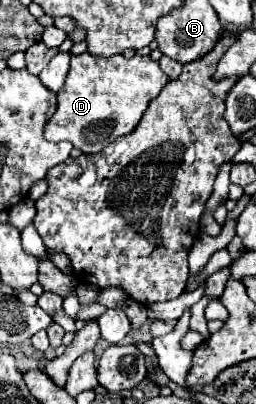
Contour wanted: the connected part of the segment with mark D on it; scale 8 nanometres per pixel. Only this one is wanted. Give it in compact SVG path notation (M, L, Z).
M73 55L65 85L57 93L57 109L45 123L43 137L47 141L69 141L75 149L87 155L99 153L105 145L113 143L121 135L131 133L137 127L151 99L159 95L165 83L167 75L151 57L135 55L125 59L123 55Z

